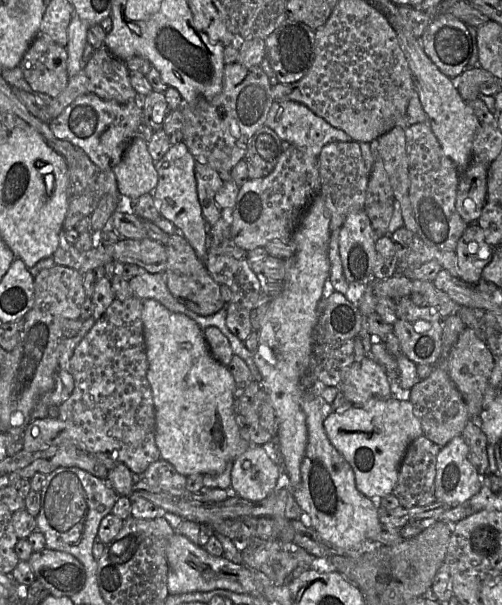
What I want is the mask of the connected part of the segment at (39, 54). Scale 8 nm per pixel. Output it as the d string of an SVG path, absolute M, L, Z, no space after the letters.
M38 34L18 67L33 93L45 93L56 98L68 85L67 59L65 47L47 35Z

